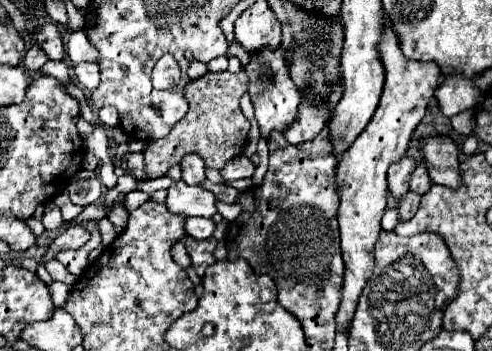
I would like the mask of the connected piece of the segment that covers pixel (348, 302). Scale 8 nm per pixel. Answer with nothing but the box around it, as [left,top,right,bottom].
[335,23,441,333]

